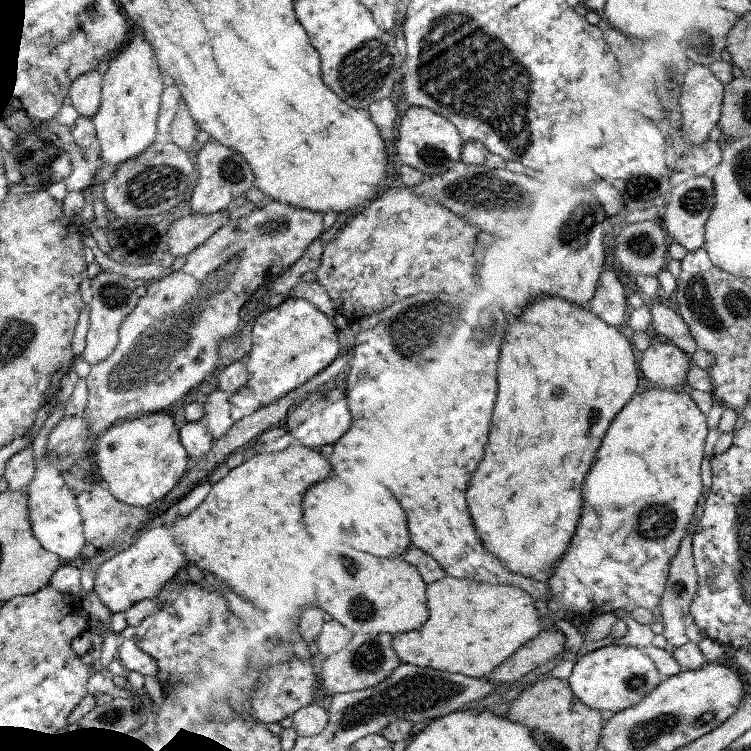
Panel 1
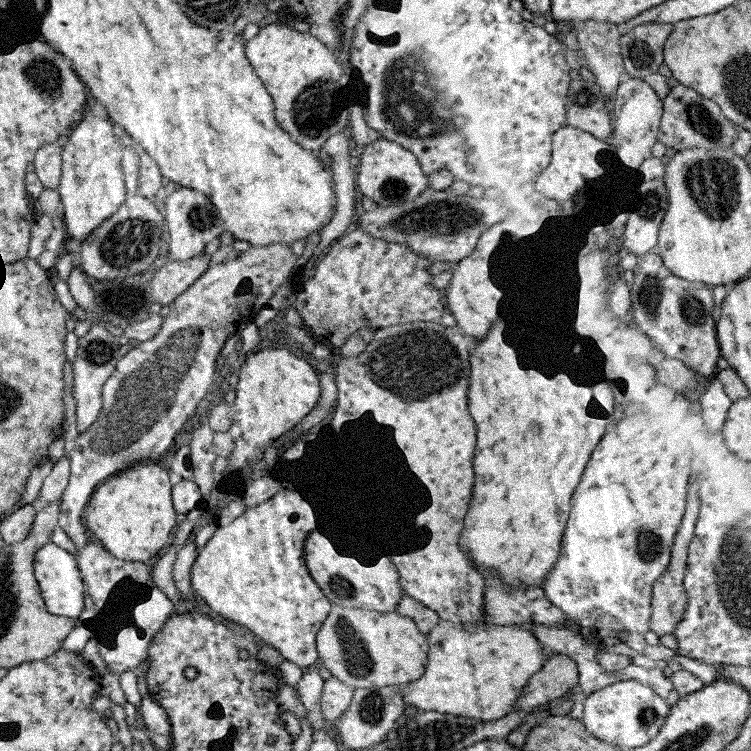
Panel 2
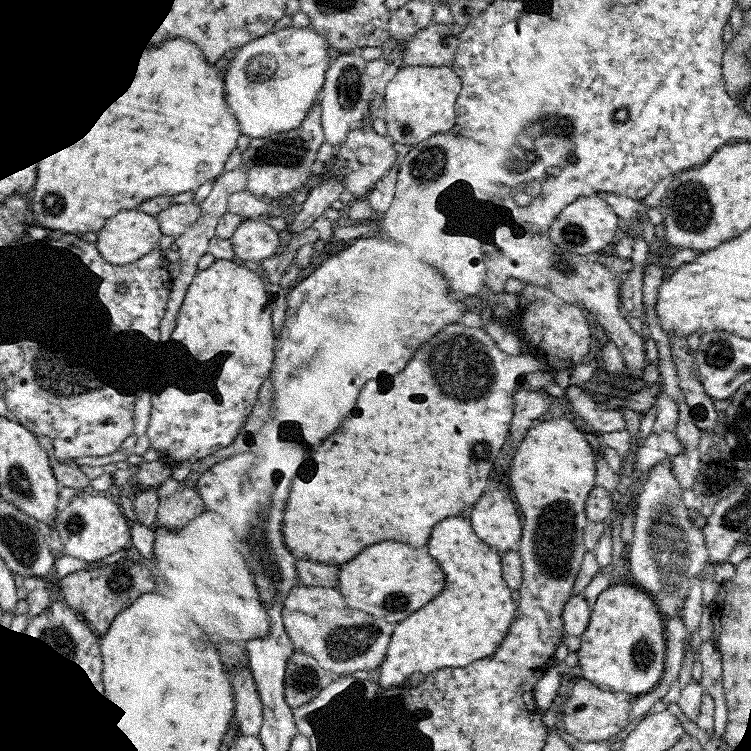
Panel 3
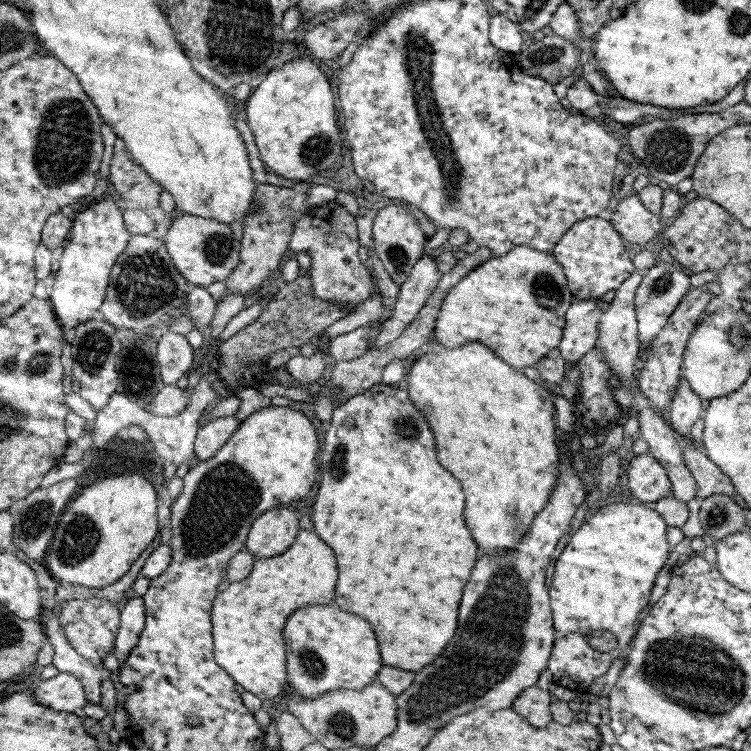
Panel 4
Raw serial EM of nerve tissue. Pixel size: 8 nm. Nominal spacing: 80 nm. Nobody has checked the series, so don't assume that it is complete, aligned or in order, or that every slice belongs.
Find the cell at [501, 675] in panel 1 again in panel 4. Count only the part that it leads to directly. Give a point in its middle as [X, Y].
[532, 704]

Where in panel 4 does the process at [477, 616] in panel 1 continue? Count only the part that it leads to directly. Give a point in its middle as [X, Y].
[499, 746]

